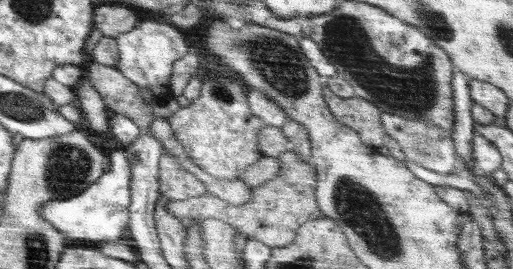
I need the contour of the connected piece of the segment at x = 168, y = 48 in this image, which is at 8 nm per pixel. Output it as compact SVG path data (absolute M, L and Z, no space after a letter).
M152 18L140 19L135 28L115 38L119 48L119 62L114 68L138 85L145 101L165 105L172 98L173 68L178 59L189 51L185 35L171 24L160 23Z

